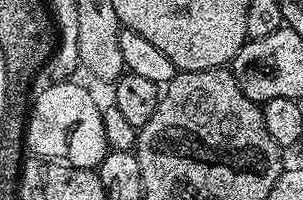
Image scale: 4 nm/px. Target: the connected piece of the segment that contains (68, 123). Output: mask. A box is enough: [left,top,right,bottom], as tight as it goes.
[25,80,109,170]

